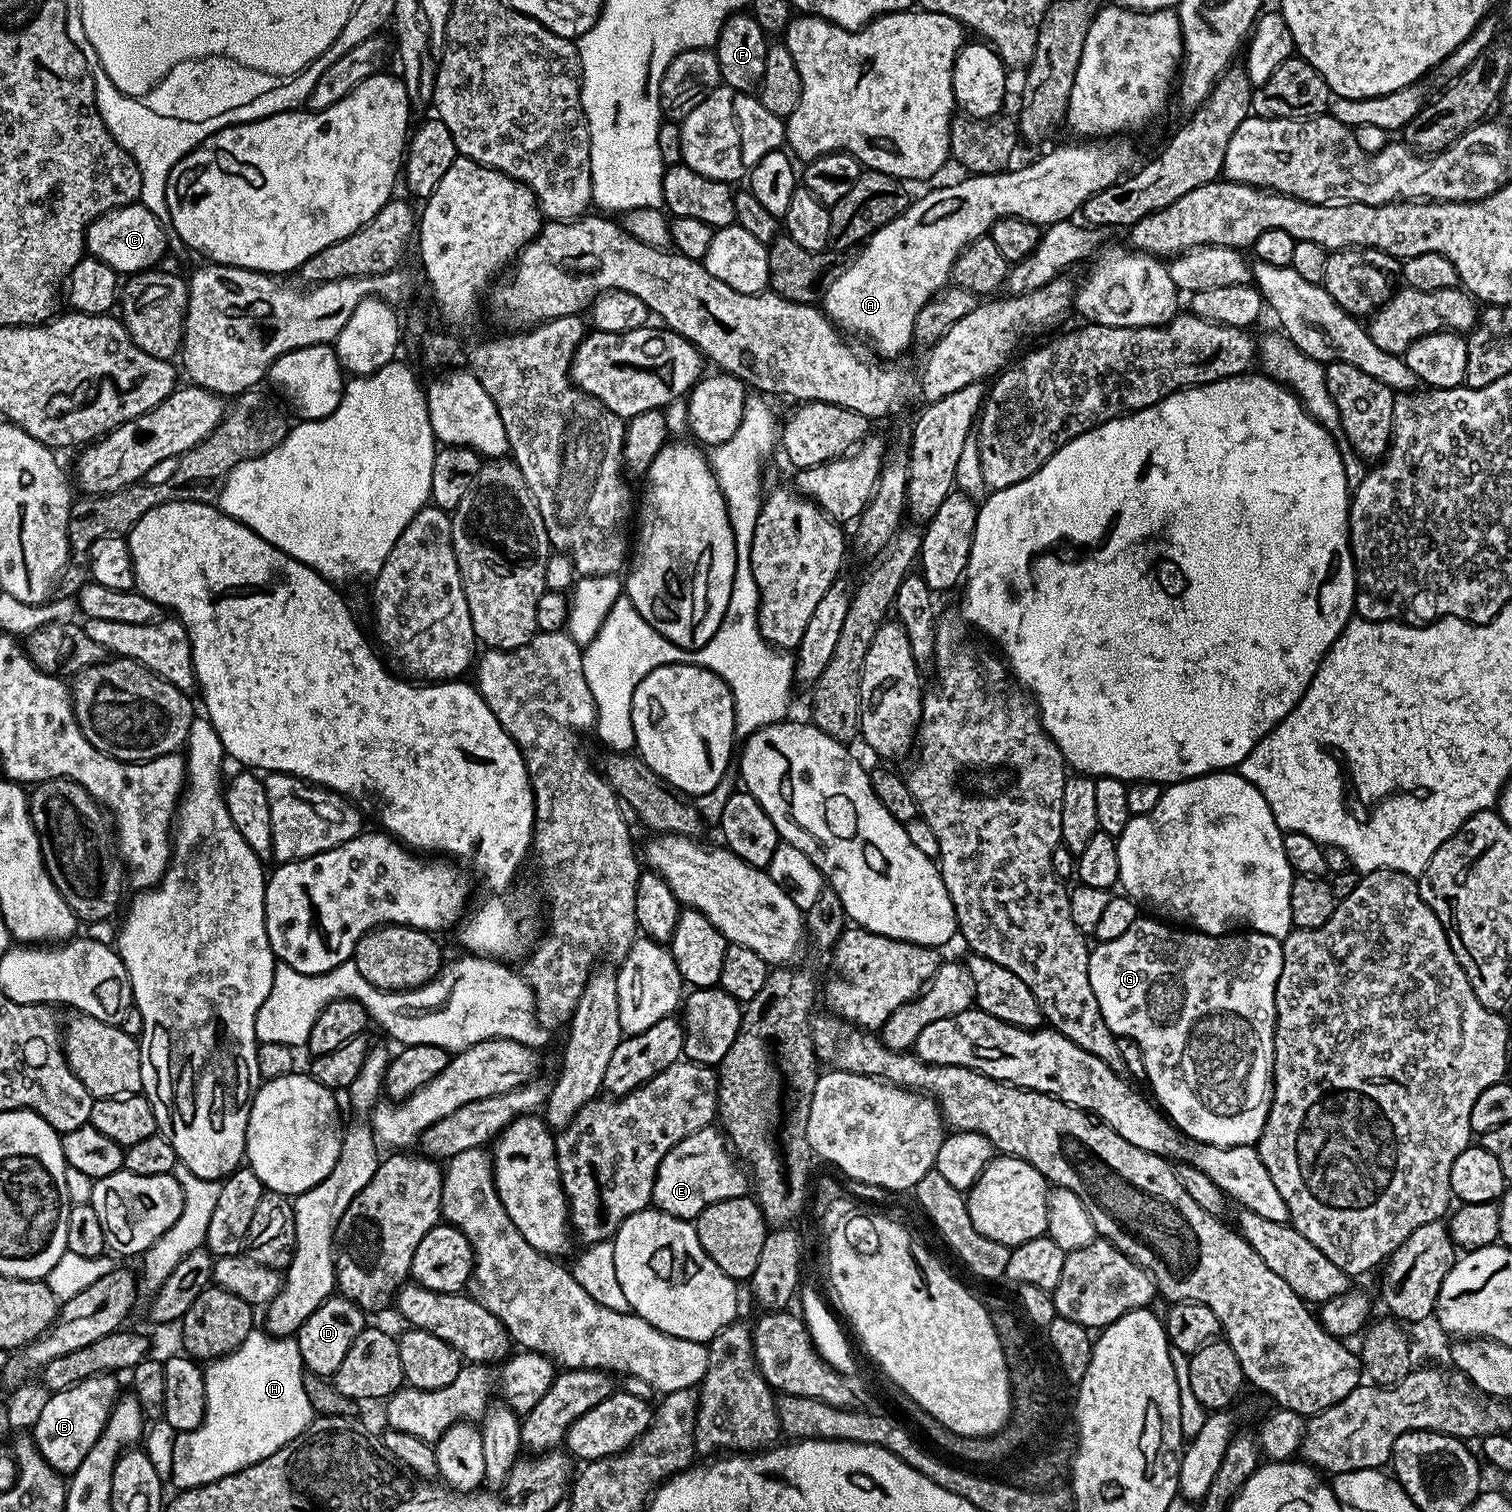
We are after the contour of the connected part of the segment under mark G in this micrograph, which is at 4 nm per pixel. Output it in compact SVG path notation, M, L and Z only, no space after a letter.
M1156 918L1148 919L1152 920L1136 919L1134 926L1130 926L1126 934L1113 940L1101 940L1089 951L1090 986L1094 989L1094 998L1098 998L1102 1018L1106 1018L1106 1026L1110 1026L1110 1030L1117 1038L1133 1040L1140 1047L1144 1055L1146 1084L1152 1087L1151 1095L1155 1103L1188 1139L1195 1140L1198 1144L1217 1144L1223 1148L1243 1144L1255 1145L1266 1126L1266 1118L1270 1114L1272 1105L1276 987L1278 986L1278 974L1282 974L1282 943L1261 932L1244 930L1239 934L1211 936L1205 932L1189 930L1184 926L1173 926L1171 923L1161 922Z

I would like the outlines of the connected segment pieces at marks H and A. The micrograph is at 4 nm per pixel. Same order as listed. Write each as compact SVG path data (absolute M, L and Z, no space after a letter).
M253 1330L248 1335L240 1347L234 1349L229 1356L222 1356L219 1360L211 1361L204 1368L204 1385L206 1386L206 1410L202 1422L194 1430L189 1432L175 1433L172 1440L172 1484L173 1489L183 1490L185 1488L197 1488L203 1484L214 1482L218 1478L226 1478L230 1474L234 1474L238 1470L242 1470L246 1466L250 1466L254 1462L262 1462L262 1458L270 1458L270 1454L274 1454L274 1450L278 1450L282 1446L286 1446L294 1438L303 1436L308 1431L308 1425L314 1419L314 1413L310 1406L310 1398L306 1398L306 1390L302 1386L302 1378L306 1369L300 1351L296 1345L295 1339L286 1336L270 1336L263 1330Z
M1128 138L1076 143L1080 144L1064 144L1061 148L1052 148L1045 156L1038 157L1025 168L1013 167L1011 170L985 176L968 174L963 177L965 180L960 180L957 184L936 188L933 192L926 193L921 200L913 199L902 215L868 237L859 249L860 257L833 284L831 281L825 287L822 293L824 315L845 333L865 336L872 343L871 351L877 357L896 358L892 356L902 355L908 344L913 343L914 318L918 318L918 310L922 310L922 306L926 306L932 296L937 296L942 289L949 287L954 262L970 241L989 235L994 222L1004 216L1022 218L1041 226L1072 220L1083 209L1090 194L1098 194L1098 190L1115 184L1137 163L1136 152Z

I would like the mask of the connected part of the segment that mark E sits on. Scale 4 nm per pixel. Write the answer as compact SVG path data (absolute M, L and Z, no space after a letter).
M709 1126L682 1138L682 1142L678 1142L678 1146L674 1146L666 1158L662 1158L654 1178L652 1204L671 1216L695 1221L706 1206L719 1200L743 1196L749 1188L749 1173L730 1151L729 1141L723 1131L719 1127Z

